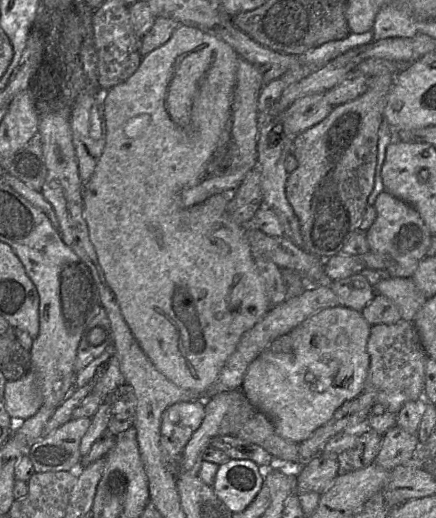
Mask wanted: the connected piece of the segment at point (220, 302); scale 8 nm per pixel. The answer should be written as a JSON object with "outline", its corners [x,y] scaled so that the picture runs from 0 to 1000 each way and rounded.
{"outline":[[[413,48],[394,66],[392,73],[385,77],[381,85],[372,91],[356,95],[339,106],[330,108],[326,120],[314,133],[314,137],[294,151],[287,158],[261,166],[259,170],[250,172],[248,176],[236,180],[236,212],[239,212],[239,232],[243,239],[243,276],[239,282],[236,295],[220,319],[213,338],[209,340],[206,347],[197,355],[188,355],[188,380],[190,380],[190,415],[202,434],[204,444],[204,458],[206,463],[218,479],[222,488],[222,496],[229,508],[229,514],[239,525],[243,541],[255,554],[257,562],[264,568],[268,583],[275,591],[280,608],[296,629],[307,653],[321,666],[328,680],[342,691],[342,695],[351,701],[358,712],[369,718],[385,734],[394,739],[406,743],[413,749],[431,751],[431,753],[450,753],[450,755],[468,755],[479,745],[484,745],[500,730],[507,714],[516,707],[525,689],[539,678],[553,651],[583,631],[594,620],[601,618],[606,608],[619,598],[622,587],[617,581],[610,550],[606,539],[596,531],[592,517],[585,508],[585,500],[578,492],[571,467],[564,456],[564,440],[571,436],[550,436],[534,427],[521,407],[521,394],[528,386],[530,373],[498,373],[472,384],[468,390],[445,396],[440,400],[420,400],[413,392],[413,378],[415,375],[452,357],[461,347],[466,347],[475,336],[482,322],[486,309],[491,307],[493,299],[502,292],[505,284],[525,272],[528,264],[528,243],[530,243],[530,224],[532,224],[532,201],[537,195],[537,176],[541,166],[541,141],[544,129],[548,120],[550,108],[544,100],[516,79],[470,64],[454,54],[447,52],[431,52]]]}

